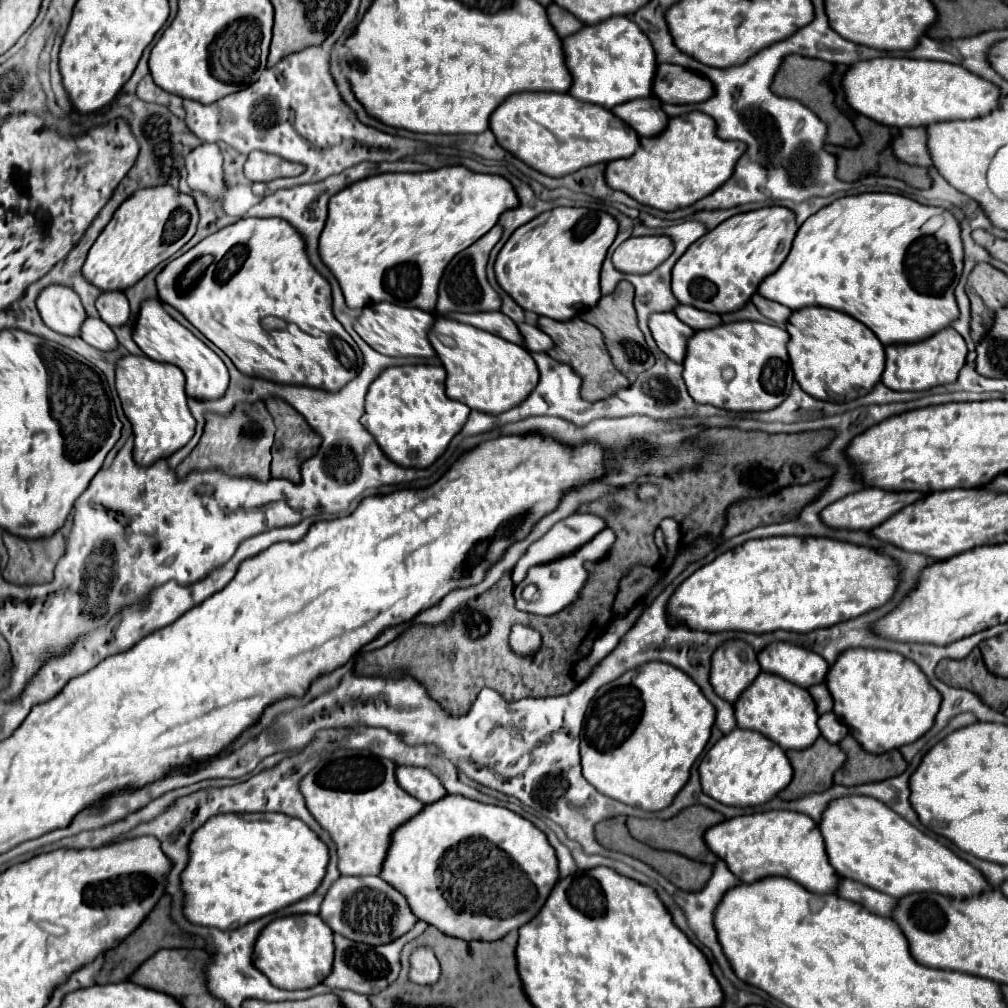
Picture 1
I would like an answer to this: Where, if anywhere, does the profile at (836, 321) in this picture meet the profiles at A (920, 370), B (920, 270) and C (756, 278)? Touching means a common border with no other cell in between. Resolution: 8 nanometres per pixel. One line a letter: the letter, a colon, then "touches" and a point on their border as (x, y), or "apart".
A: touches (883, 363)
B: touches (848, 315)
C: apart

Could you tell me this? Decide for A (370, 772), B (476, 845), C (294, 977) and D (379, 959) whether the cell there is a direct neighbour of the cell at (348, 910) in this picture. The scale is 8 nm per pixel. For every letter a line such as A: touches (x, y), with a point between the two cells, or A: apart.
A: touches (360, 875)
B: touches (401, 894)
C: touches (326, 923)
D: touches (369, 943)

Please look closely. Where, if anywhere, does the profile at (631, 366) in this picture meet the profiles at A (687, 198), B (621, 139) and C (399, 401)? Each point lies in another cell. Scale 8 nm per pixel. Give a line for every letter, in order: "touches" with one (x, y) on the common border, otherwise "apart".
A: apart
B: apart
C: apart

